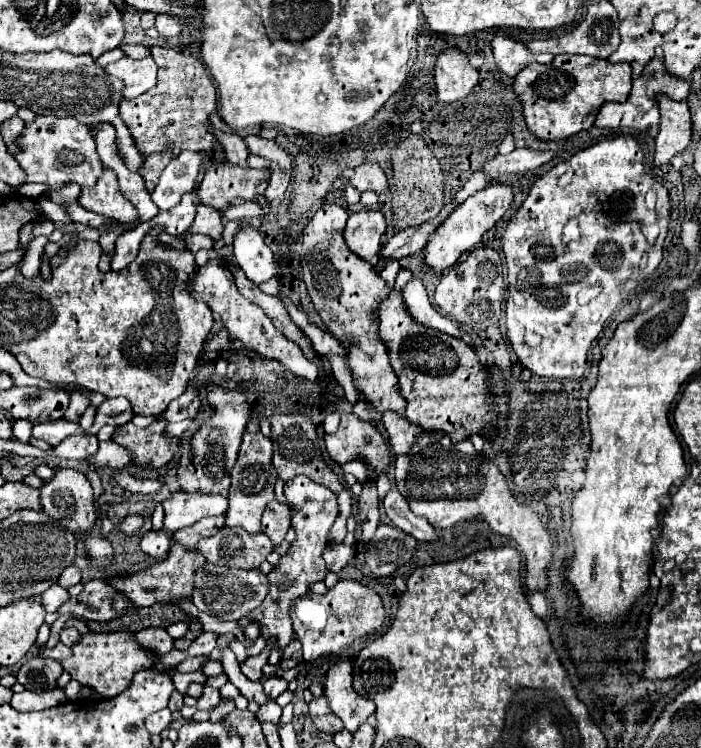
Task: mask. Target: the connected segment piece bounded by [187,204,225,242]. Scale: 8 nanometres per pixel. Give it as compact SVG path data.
M199 204L197 206L197 214L195 220L191 224L191 230L187 230L187 234L207 234L211 240L219 240L223 234L223 220L221 214L217 210L211 210L209 206Z

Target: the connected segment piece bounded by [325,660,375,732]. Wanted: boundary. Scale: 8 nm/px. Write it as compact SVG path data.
M339 660L325 672L325 696L331 710L343 720L349 732L355 732L373 712L375 704L359 696L351 686L351 660Z

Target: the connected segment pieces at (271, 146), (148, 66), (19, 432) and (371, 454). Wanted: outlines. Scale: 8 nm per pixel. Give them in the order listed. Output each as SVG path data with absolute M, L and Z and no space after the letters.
M249 134L245 136L245 142L251 154L275 162L287 176L293 174L293 156L283 146L279 146L275 140L267 140L261 134Z
M123 56L121 60L105 66L107 74L119 76L123 80L123 96L125 98L135 98L147 92L157 84L157 66L151 56L133 60L129 56Z
M25 420L15 422L13 424L13 436L15 436L15 440L19 440L23 444L29 444L29 440L31 440L31 428L33 428L31 422L25 422Z
M353 413L342 415L337 432L323 438L329 456L337 464L363 460L381 474L395 458L395 452L385 444L381 434Z

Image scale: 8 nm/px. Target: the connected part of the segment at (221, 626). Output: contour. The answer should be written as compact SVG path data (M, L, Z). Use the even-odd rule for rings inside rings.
M189 600L183 602L181 608L183 608L187 614L191 614L195 620L199 620L205 632L215 632L215 634L233 634L241 644L245 644L245 648L251 648L251 646L253 646L253 640L249 640L249 638L245 636L245 630L243 630L237 622L223 622L223 620L219 620L219 618L215 618L215 616L201 614L199 610L195 610L195 606L193 606Z

